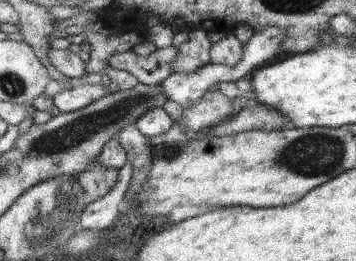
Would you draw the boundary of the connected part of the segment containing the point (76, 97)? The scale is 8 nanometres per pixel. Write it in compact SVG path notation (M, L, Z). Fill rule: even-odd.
M104 78L103 81L94 84L88 83L79 85L72 89L66 89L53 97L56 112L72 112L93 102L110 93L108 90L109 81Z

